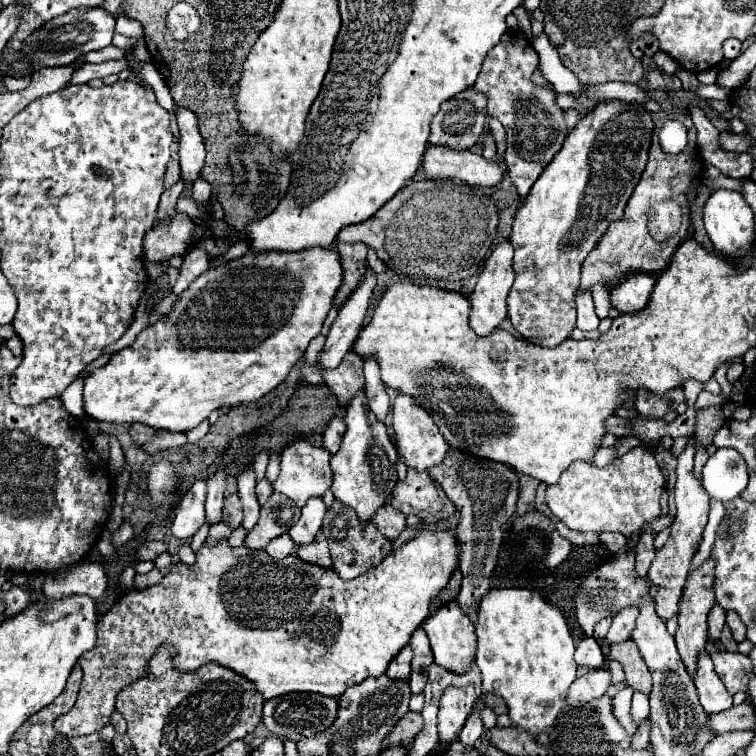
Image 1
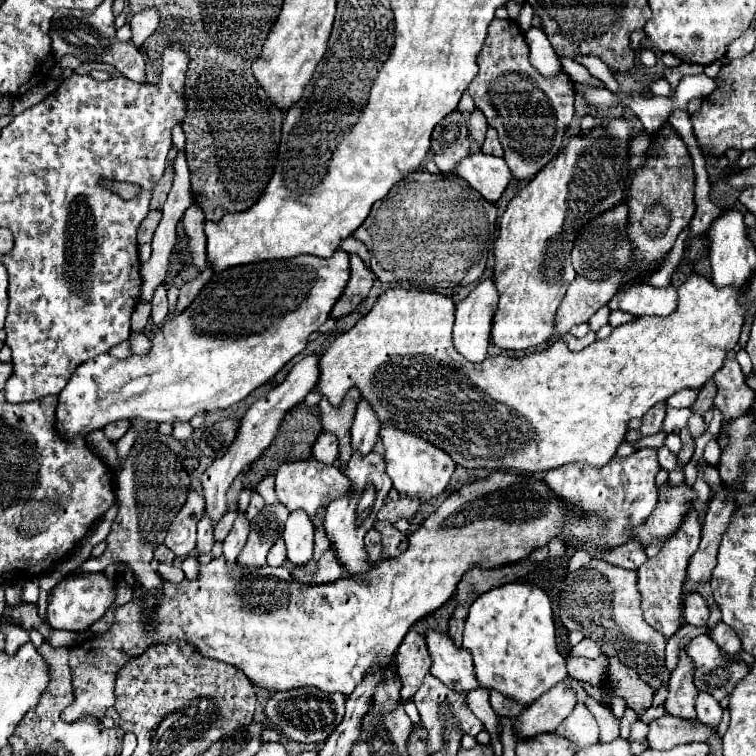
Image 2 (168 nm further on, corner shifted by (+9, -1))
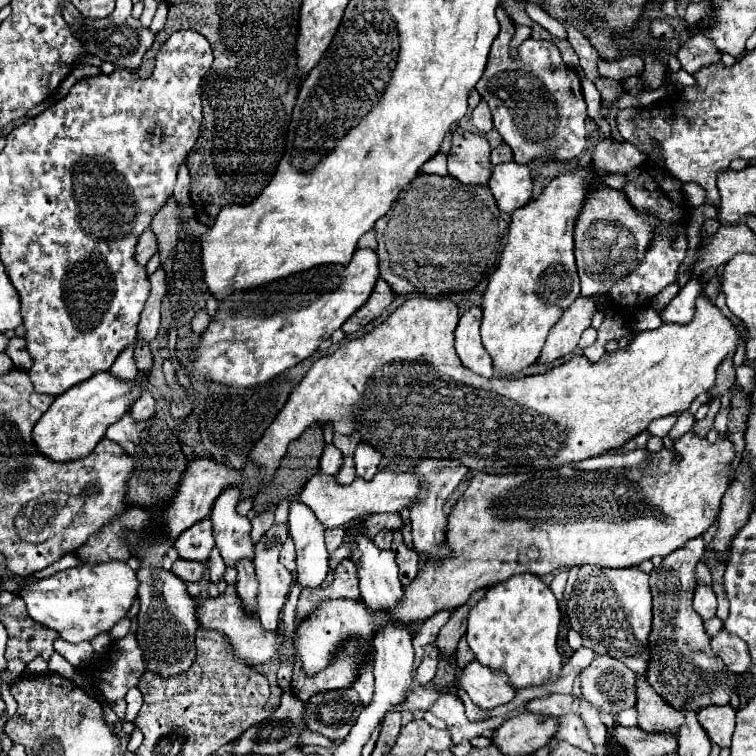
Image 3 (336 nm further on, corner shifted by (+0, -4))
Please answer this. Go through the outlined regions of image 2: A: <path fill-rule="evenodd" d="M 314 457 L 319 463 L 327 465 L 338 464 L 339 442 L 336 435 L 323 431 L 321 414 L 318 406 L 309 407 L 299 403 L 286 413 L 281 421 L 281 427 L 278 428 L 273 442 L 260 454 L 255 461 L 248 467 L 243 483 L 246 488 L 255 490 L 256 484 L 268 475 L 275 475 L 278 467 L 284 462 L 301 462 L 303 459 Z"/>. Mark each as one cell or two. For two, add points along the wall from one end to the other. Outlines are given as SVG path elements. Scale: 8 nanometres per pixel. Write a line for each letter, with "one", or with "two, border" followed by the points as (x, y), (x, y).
A: two, border (323, 431), (311, 446), (311, 455)

